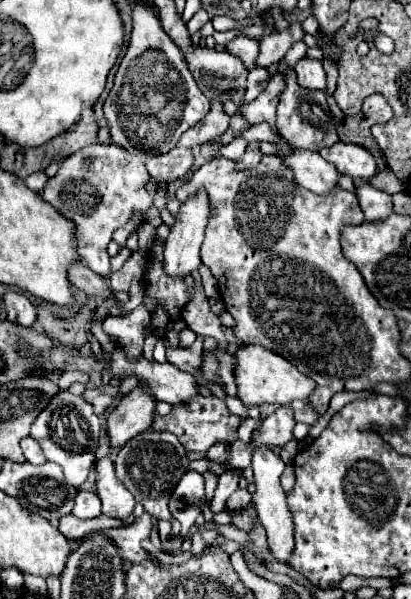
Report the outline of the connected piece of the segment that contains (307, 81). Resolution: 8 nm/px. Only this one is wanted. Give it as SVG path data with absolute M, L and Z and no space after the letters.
M303 57L295 65L295 73L297 73L297 81L301 87L307 87L311 91L325 91L327 81L325 81L325 71L323 71L321 61Z

